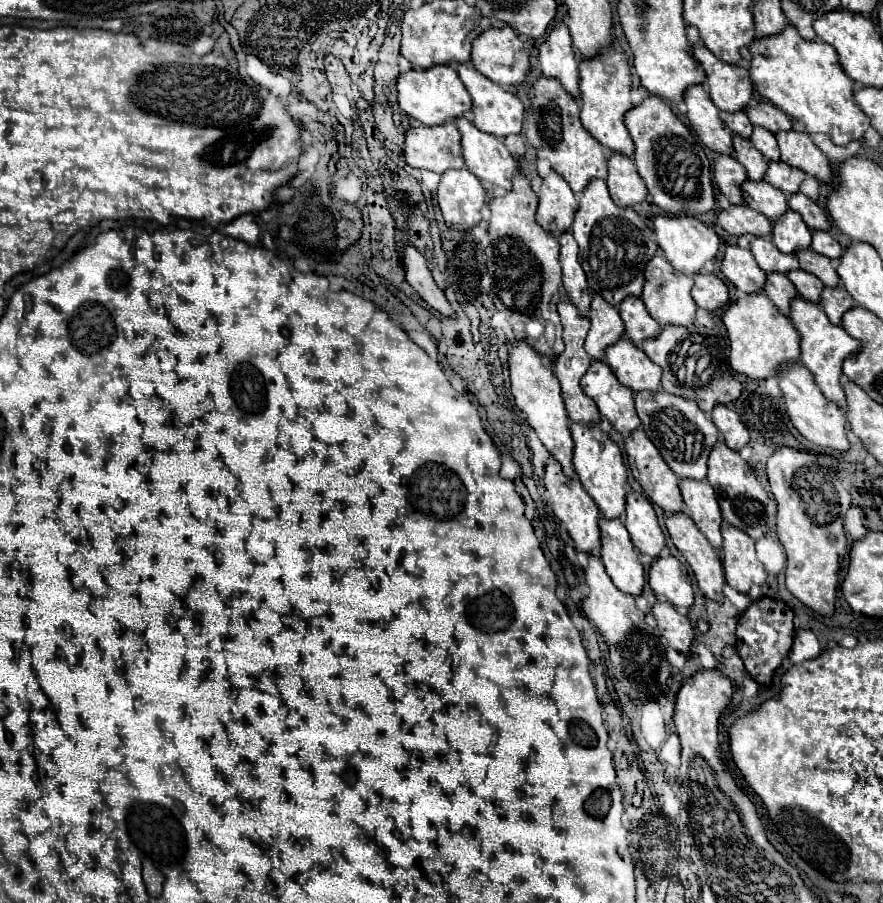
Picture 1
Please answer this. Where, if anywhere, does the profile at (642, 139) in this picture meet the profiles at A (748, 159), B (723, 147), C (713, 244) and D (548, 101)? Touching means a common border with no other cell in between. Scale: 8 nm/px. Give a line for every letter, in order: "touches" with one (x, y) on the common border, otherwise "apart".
A: apart
B: touches (696, 134)
C: touches (681, 215)
D: apart

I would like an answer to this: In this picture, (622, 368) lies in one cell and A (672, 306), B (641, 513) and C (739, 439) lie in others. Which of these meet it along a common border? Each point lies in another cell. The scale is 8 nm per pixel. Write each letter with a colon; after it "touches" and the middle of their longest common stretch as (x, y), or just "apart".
A: apart
B: apart
C: apart

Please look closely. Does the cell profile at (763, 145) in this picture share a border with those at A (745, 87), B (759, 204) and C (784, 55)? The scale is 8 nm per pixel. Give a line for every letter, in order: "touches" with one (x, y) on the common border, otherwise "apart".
A: apart
B: apart
C: apart

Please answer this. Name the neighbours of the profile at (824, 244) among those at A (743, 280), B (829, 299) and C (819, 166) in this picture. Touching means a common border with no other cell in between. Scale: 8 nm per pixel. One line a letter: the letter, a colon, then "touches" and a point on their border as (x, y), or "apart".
A: apart
B: apart
C: apart

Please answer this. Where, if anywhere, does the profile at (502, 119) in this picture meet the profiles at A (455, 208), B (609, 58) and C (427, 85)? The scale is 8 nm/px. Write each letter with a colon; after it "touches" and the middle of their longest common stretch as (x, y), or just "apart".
A: apart
B: apart
C: touches (465, 87)

